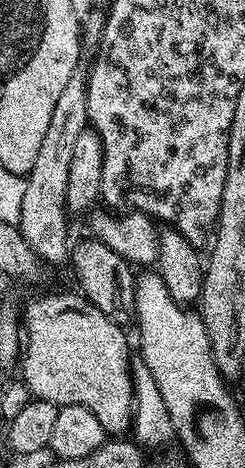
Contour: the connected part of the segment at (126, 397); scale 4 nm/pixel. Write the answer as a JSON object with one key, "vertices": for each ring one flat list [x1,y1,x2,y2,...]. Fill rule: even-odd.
{"vertices":[[59,292,56,296,43,296,40,300,31,300,27,304,27,349,23,352,23,373,21,379,26,384,32,397,36,400,48,400,60,406,65,404,76,404,85,406,85,410,93,410,97,414,97,422,101,422,104,433,123,434,127,427,133,424,133,405,135,404,135,387,131,384,131,363,127,356,127,336,120,325,114,324,108,316,101,314,101,310,93,308,87,303,86,296,71,292]]}

